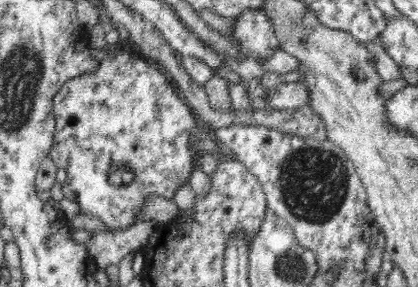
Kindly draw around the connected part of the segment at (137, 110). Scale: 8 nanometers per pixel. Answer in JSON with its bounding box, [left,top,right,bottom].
[49,49,199,232]

